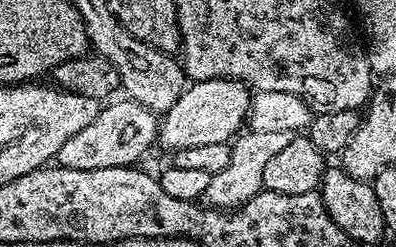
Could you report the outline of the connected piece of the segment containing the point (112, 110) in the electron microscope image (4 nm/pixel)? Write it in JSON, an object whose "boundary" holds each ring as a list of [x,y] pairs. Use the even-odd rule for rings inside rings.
{"boundary":[[[119,98],[108,102],[97,113],[97,117],[93,117],[93,121],[85,125],[85,129],[73,133],[73,137],[69,137],[65,145],[61,145],[57,156],[58,166],[65,169],[113,169],[140,162],[139,157],[151,143],[153,145],[156,142],[157,115],[133,99]]]}

